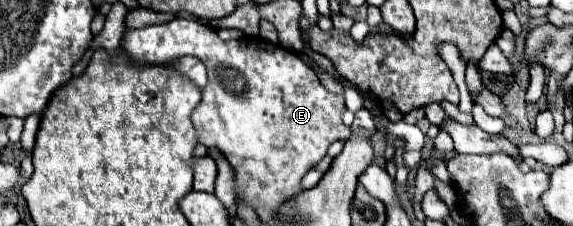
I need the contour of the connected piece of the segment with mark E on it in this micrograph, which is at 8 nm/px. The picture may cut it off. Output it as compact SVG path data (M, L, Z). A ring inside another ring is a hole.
M175 18L161 26L125 30L121 48L135 64L177 62L179 58L191 54L207 66L209 82L203 88L201 106L193 110L191 120L199 142L207 148L221 150L235 170L237 204L245 202L253 210L277 208L299 190L301 178L319 164L319 160L327 154L327 148L335 140L347 140L351 136L351 128L341 120L341 114L345 110L343 96L325 90L315 72L295 52L285 50L283 46L273 46L261 38L225 42L211 26L187 18Z

